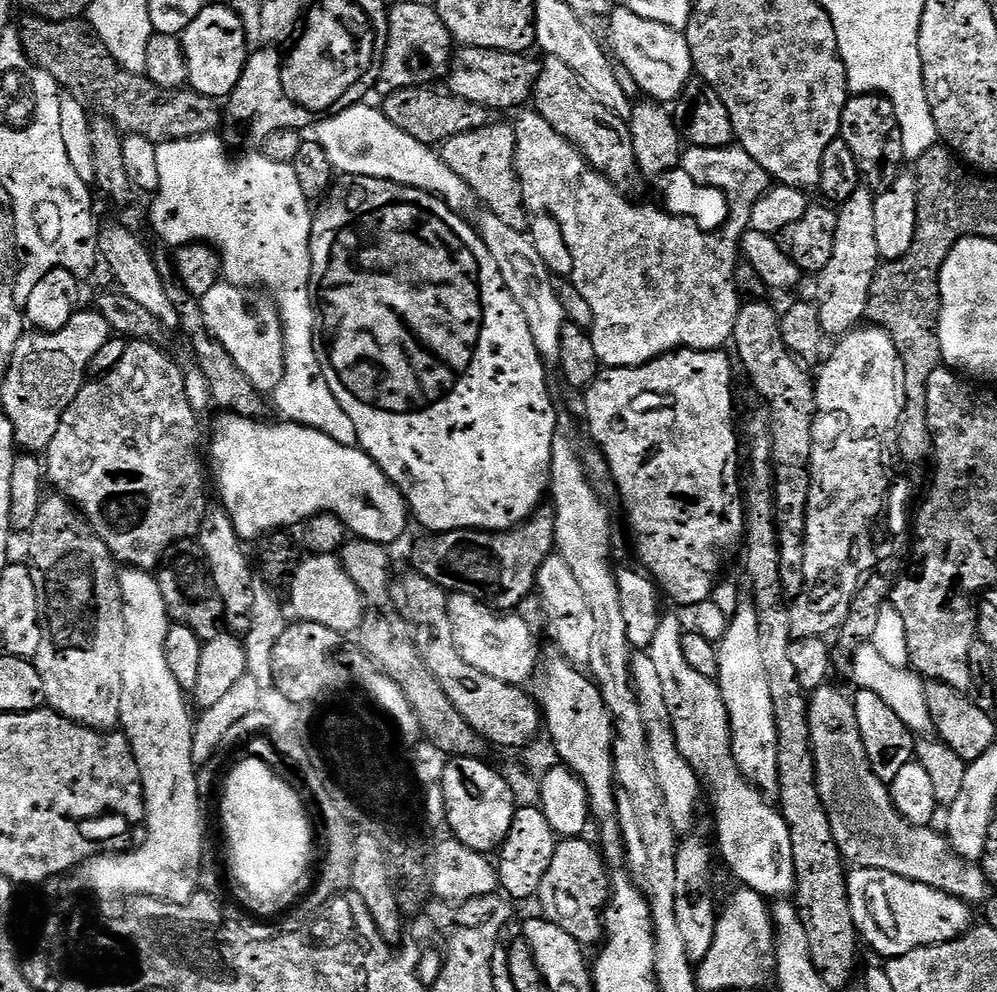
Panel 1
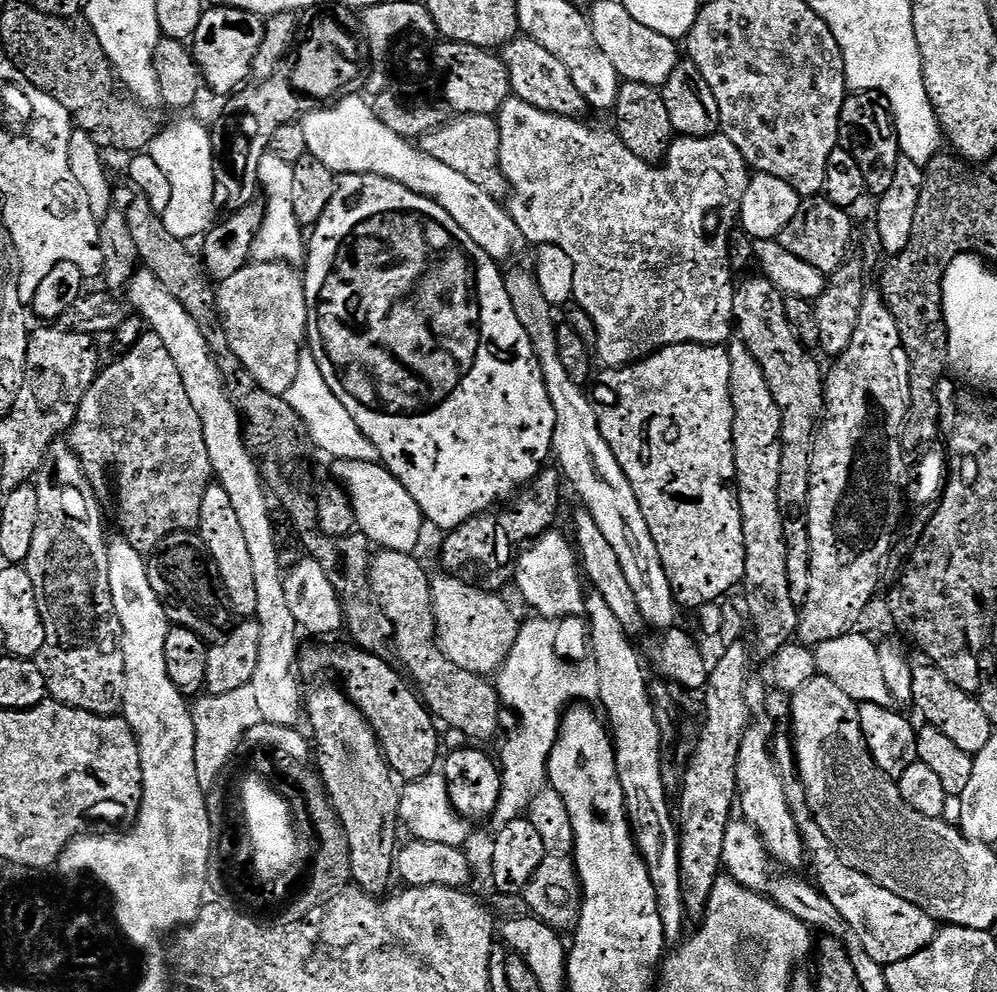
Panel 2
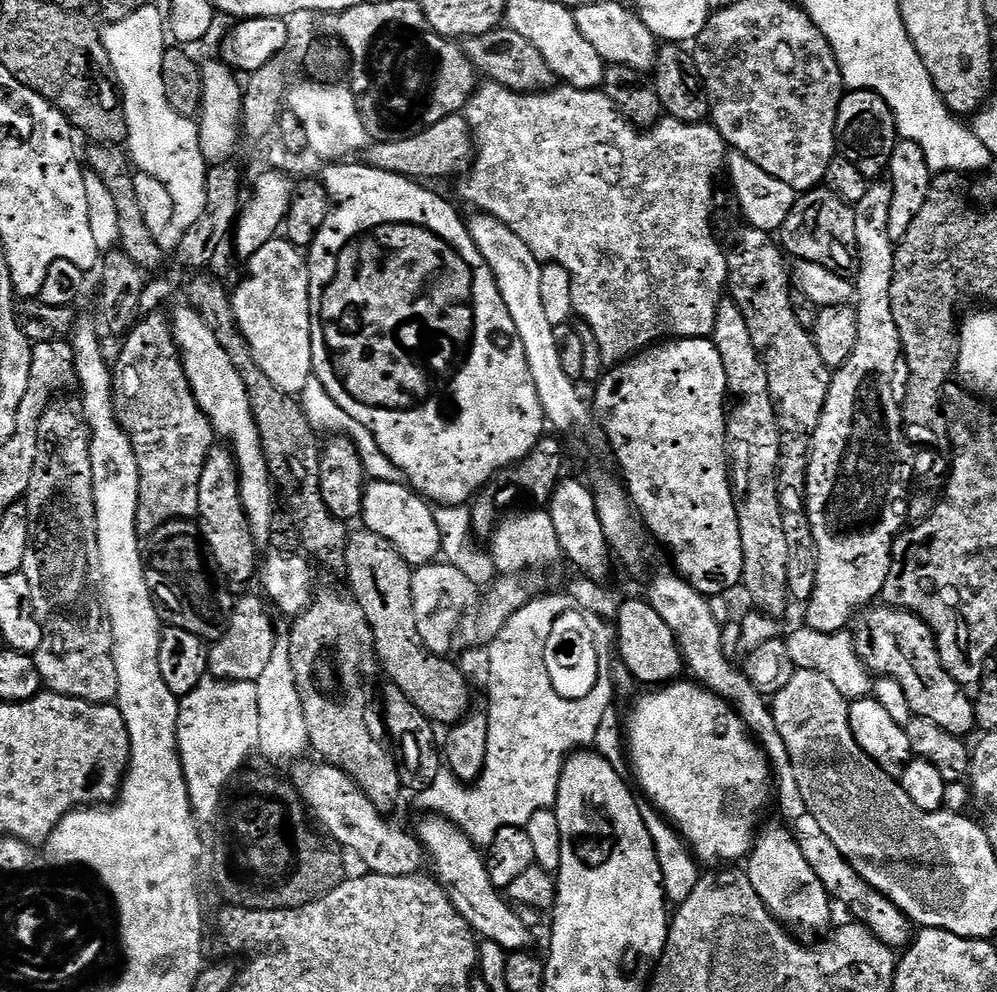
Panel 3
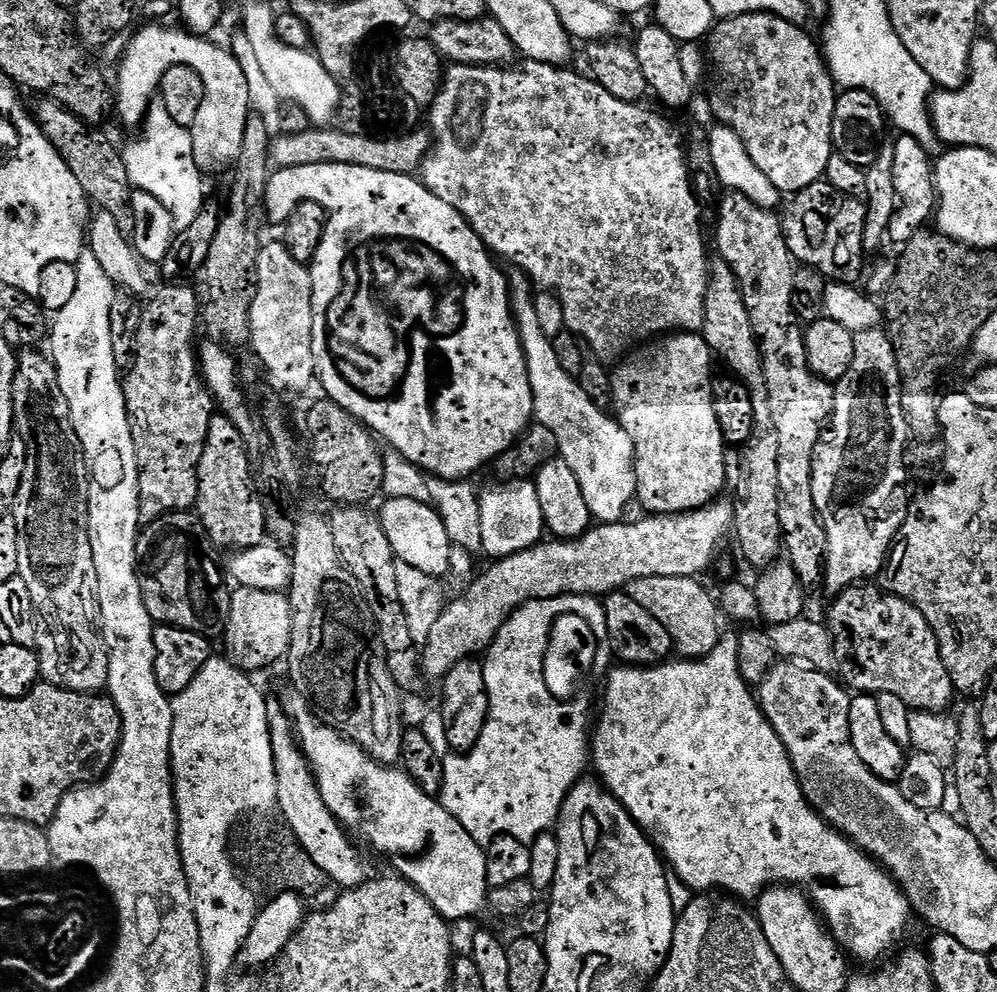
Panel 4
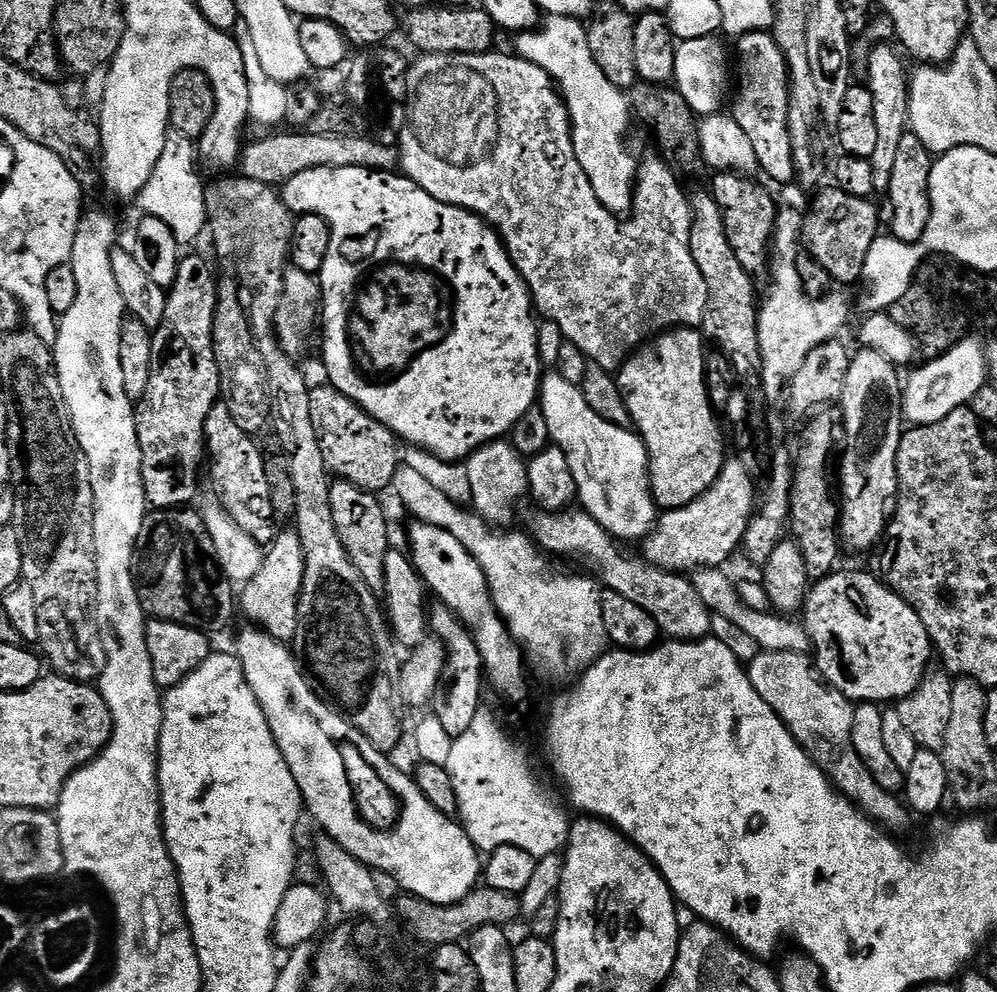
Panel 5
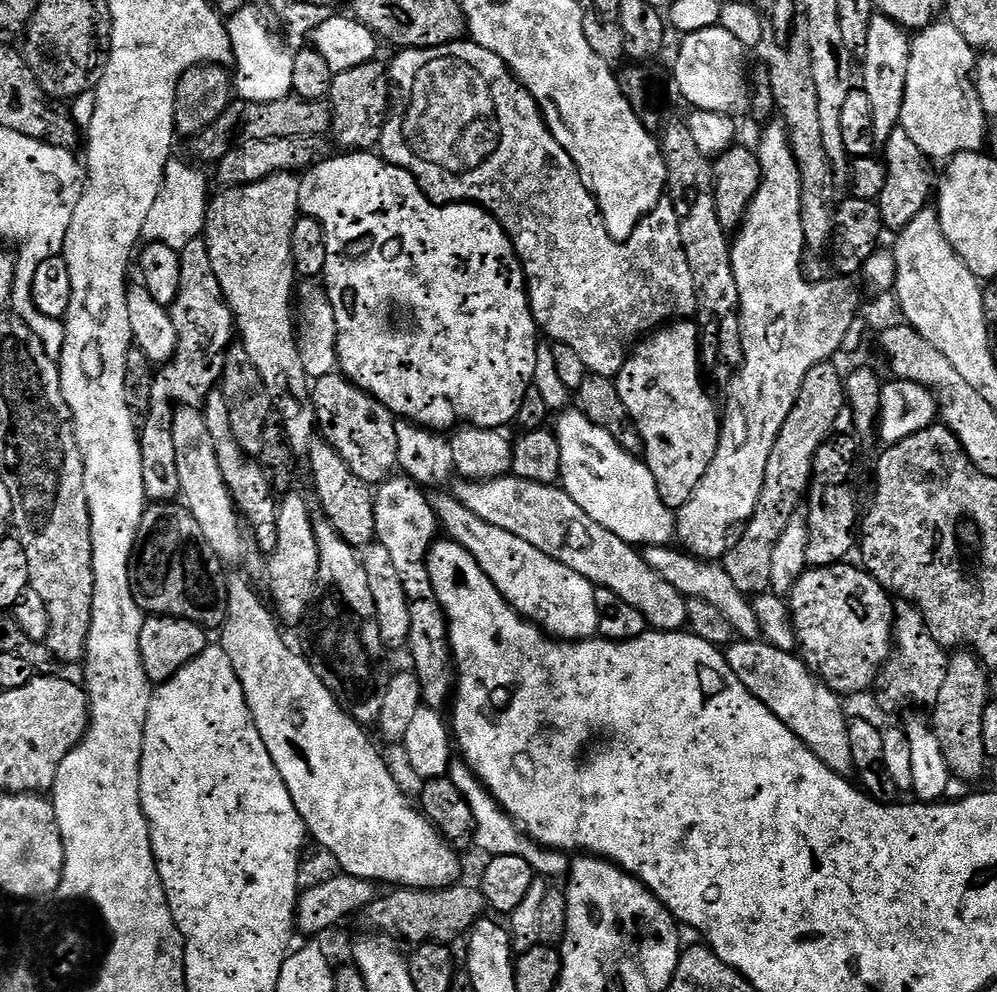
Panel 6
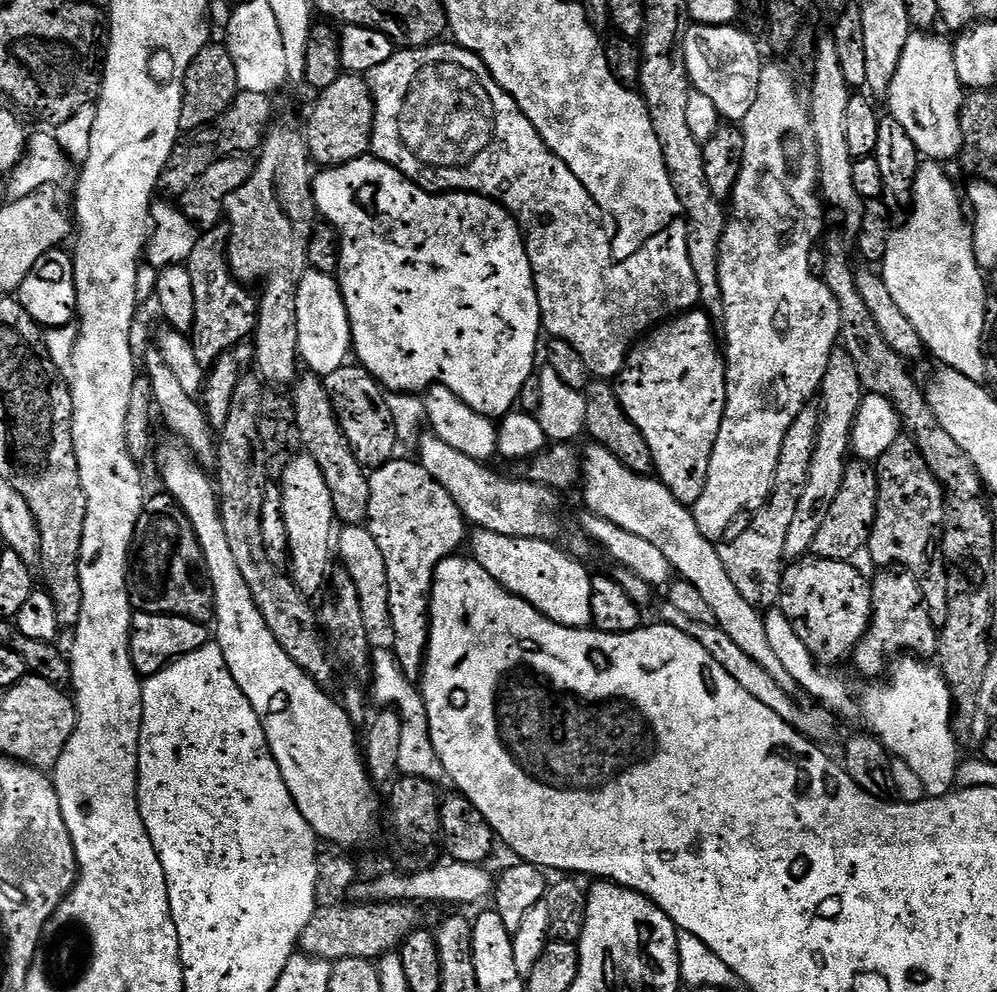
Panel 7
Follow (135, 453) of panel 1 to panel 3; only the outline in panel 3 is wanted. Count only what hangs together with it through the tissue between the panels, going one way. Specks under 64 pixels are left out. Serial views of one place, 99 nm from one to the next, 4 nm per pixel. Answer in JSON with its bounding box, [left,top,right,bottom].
[112,311,214,537]

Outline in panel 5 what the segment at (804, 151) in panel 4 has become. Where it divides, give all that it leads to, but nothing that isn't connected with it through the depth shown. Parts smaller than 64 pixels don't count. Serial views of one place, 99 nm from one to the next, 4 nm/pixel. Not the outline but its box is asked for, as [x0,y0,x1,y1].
[730,31,796,184]

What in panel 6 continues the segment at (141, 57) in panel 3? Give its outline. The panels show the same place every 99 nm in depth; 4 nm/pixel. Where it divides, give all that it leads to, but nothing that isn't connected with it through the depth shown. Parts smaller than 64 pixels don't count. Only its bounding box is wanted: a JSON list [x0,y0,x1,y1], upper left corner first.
[143,158,209,250]

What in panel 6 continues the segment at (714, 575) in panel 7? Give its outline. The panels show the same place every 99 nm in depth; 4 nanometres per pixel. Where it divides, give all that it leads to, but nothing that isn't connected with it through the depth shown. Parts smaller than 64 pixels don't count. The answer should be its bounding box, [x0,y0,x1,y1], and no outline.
[554,410,676,546]

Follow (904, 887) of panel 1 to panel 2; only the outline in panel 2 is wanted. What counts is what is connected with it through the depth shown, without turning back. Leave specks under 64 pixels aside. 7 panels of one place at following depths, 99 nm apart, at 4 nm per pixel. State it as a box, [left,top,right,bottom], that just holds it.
[772,735,938,966]

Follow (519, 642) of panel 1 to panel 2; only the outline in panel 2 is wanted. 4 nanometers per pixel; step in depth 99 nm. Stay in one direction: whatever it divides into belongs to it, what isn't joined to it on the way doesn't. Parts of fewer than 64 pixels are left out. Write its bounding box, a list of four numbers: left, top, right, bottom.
[432,575,521,678]

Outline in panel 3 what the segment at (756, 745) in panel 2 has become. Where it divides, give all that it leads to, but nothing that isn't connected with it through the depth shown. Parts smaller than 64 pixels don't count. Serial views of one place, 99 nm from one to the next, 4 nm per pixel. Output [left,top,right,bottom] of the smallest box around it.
[746,824,832,932]

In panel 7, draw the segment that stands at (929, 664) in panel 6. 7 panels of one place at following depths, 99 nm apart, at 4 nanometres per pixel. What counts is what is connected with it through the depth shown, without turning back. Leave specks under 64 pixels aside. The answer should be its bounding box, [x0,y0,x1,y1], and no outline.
[854,570,938,676]

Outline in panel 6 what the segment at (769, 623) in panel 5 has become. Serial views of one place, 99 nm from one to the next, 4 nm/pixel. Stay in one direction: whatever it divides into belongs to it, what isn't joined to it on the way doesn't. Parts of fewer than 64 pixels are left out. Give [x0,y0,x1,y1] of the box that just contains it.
[642,546,761,640]

